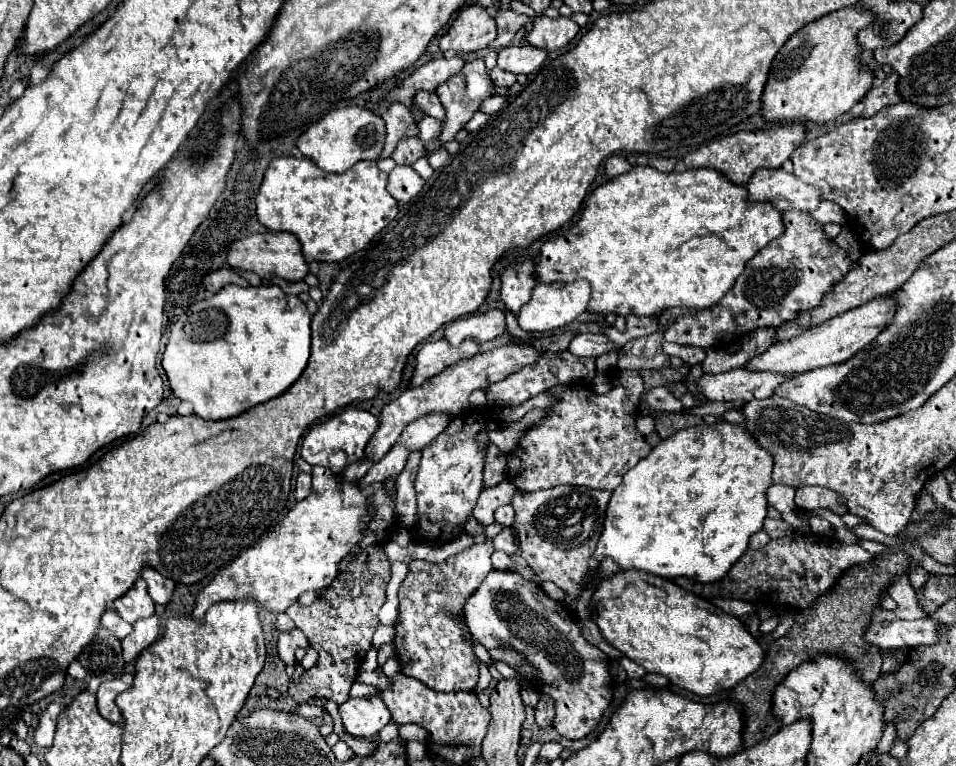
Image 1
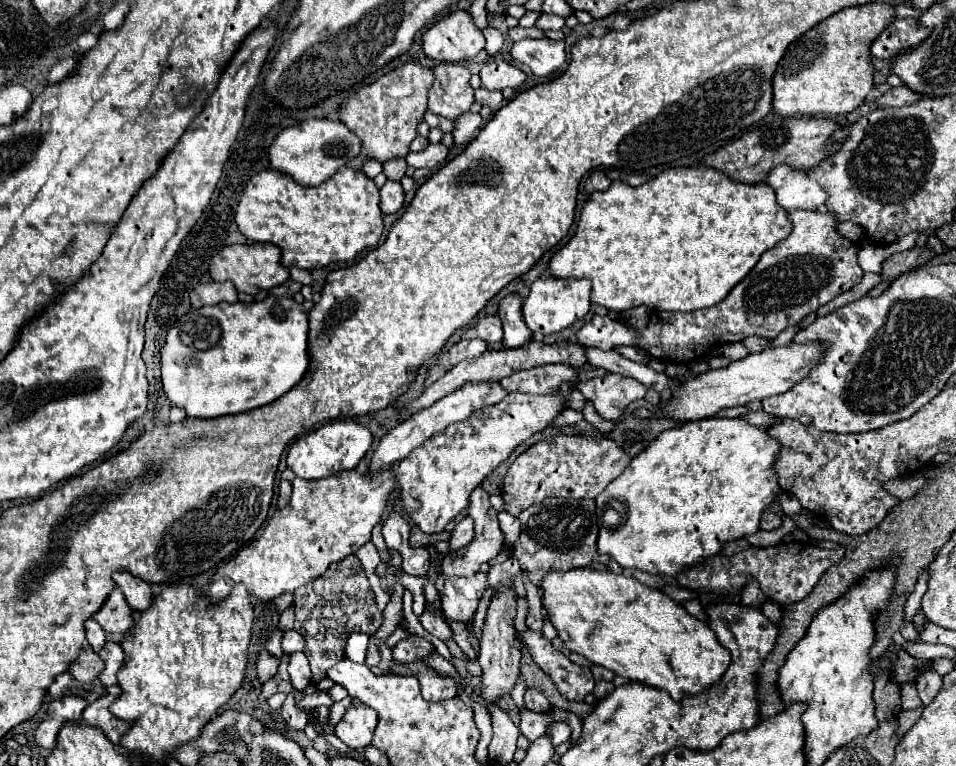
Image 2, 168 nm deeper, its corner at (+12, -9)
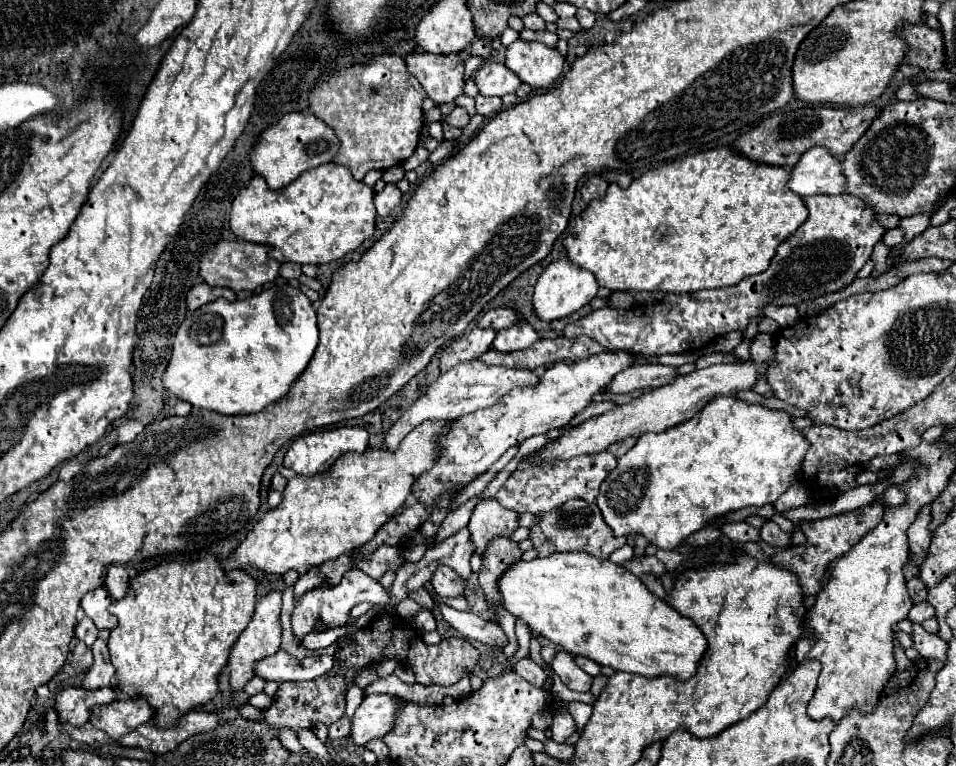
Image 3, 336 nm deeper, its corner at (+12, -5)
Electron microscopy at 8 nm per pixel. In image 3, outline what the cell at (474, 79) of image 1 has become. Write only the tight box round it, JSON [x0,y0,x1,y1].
[406,52,464,104]

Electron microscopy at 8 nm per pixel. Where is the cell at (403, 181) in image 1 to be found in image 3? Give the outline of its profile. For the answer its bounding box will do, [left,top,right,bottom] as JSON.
[374,184,402,218]

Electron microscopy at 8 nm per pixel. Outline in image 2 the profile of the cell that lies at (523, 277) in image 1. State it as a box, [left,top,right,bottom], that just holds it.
[498,292,532,348]

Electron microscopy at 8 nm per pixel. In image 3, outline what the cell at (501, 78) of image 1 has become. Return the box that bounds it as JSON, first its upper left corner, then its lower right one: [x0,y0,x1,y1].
[476,96,502,118]

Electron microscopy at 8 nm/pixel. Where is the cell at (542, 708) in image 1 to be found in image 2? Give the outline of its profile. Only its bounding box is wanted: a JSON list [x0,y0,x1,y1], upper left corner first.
[524,688,550,712]

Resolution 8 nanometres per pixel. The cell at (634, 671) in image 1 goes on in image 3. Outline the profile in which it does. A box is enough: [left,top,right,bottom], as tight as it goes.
[574,656,600,676]

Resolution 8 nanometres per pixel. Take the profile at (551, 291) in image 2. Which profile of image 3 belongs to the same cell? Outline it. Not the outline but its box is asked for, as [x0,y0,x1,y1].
[534,258,598,322]

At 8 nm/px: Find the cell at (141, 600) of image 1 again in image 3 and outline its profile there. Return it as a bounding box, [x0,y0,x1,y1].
[82,588,116,630]

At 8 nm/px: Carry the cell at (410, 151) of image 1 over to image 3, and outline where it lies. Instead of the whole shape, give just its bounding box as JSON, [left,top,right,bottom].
[382,166,404,184]

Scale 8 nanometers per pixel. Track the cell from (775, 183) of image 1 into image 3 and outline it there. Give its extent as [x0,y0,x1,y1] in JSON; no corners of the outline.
[788,148,844,198]

